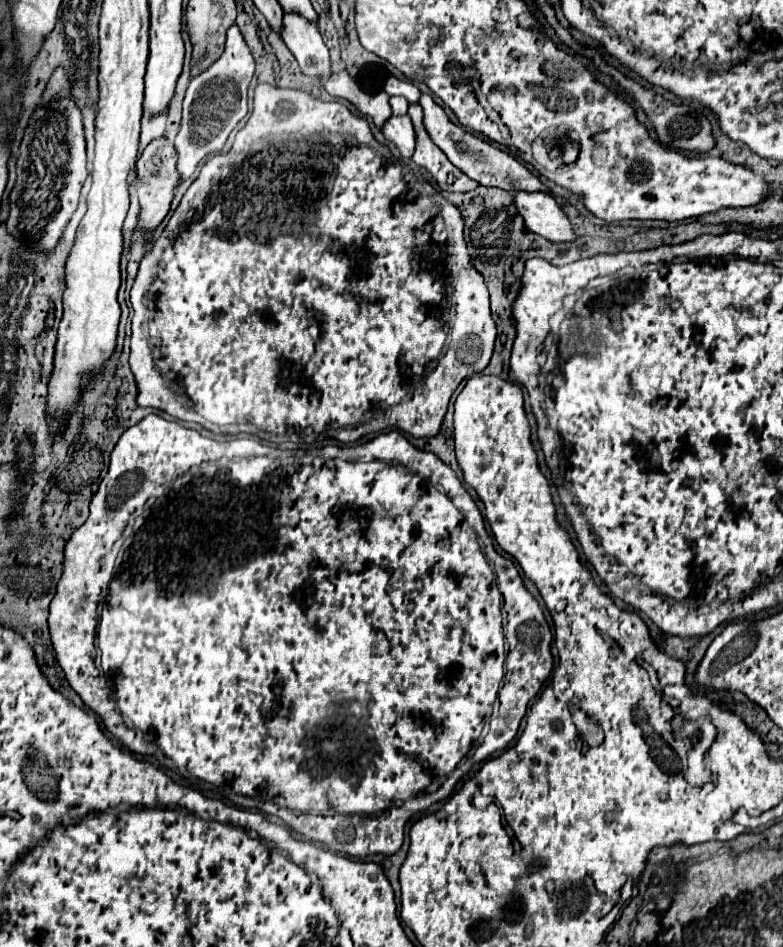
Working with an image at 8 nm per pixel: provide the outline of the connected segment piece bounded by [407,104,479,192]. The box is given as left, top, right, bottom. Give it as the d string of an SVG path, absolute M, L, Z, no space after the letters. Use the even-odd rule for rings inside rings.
M409 104L407 114L411 116L413 128L417 132L417 146L415 146L415 154L413 154L413 162L417 166L423 166L425 170L429 170L439 188L445 192L469 192L475 190L479 184L475 180L469 180L461 170L457 170L457 166L453 166L445 154L441 154L441 150L429 140L429 134L425 132L423 126L423 110L419 104Z

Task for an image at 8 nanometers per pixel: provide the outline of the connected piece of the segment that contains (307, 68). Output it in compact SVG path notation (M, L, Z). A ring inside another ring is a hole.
M285 12L281 38L307 76L321 78L331 74L329 50L315 22L301 18L297 12Z

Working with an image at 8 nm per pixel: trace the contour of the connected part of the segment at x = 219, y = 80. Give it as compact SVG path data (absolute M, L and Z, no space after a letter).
M237 26L227 30L227 42L221 58L213 62L199 76L191 78L185 100L183 100L183 120L181 130L175 136L175 148L179 152L177 168L181 172L181 180L187 180L197 170L201 158L219 152L229 136L229 132L237 126L237 122L247 114L247 88L255 70L255 60L251 56L249 46L245 44Z

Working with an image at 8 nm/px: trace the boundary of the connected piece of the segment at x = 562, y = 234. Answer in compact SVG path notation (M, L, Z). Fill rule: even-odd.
M517 192L515 204L517 204L519 214L525 220L525 226L531 232L535 232L555 244L575 240L575 232L573 232L569 218L561 210L561 206L553 198L549 198L549 194Z

